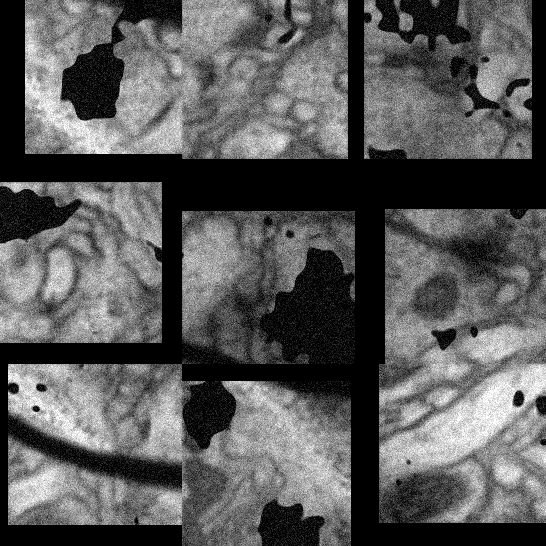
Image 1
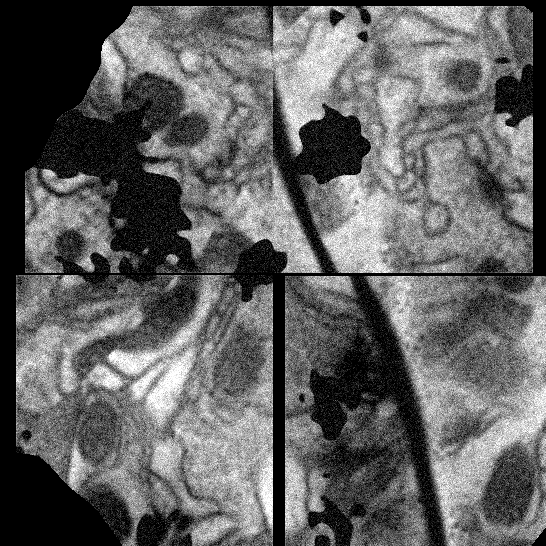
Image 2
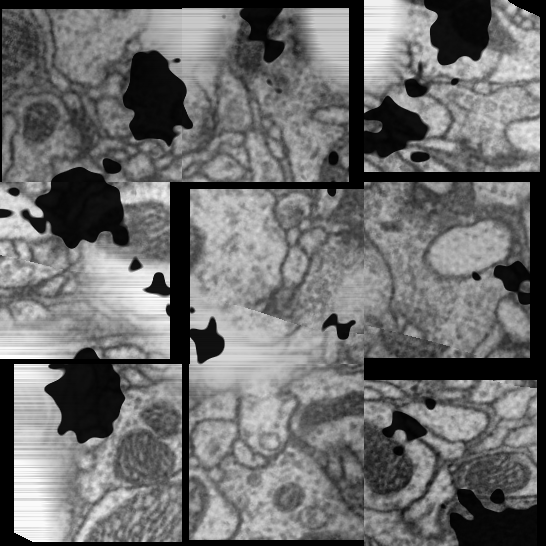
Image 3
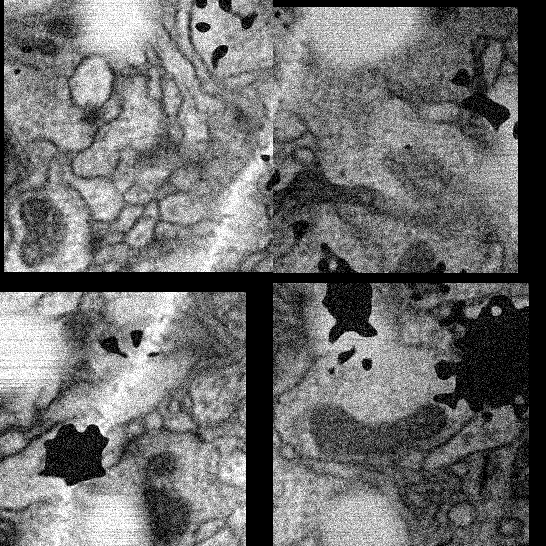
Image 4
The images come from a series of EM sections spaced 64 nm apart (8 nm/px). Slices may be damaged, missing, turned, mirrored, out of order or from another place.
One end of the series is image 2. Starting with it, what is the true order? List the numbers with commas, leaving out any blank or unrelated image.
2, 3, 1, 4

